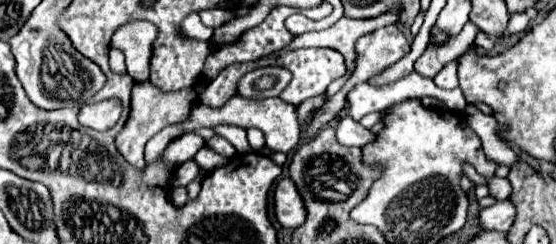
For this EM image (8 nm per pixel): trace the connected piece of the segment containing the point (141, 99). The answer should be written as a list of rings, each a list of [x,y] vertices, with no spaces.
[[[149,80],[147,82],[137,82],[133,86],[133,92],[131,92],[131,114],[129,114],[129,120],[127,120],[125,128],[121,130],[121,134],[117,136],[117,148],[119,148],[121,156],[129,164],[133,164],[137,170],[143,170],[145,164],[147,164],[145,158],[143,158],[145,142],[153,134],[163,130],[165,126],[185,120],[189,116],[193,100],[195,100],[195,90],[193,88],[183,88],[183,90],[177,90],[177,92],[163,92],[161,88],[155,88],[155,84],[151,84]]]

